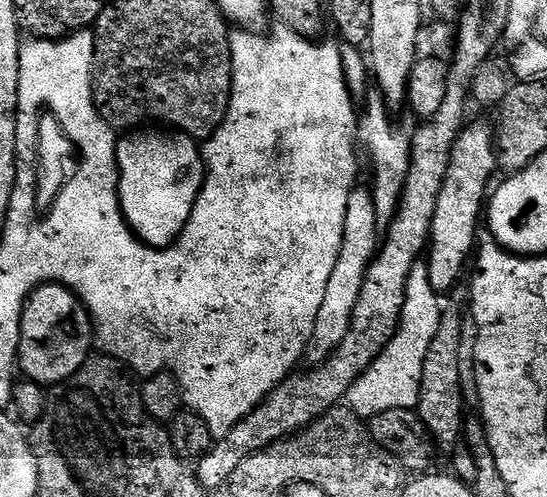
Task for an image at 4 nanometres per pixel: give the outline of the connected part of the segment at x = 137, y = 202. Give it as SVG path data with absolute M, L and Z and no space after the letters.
M134 130L118 142L118 201L126 225L148 248L166 248L184 230L206 179L204 152L186 132Z

